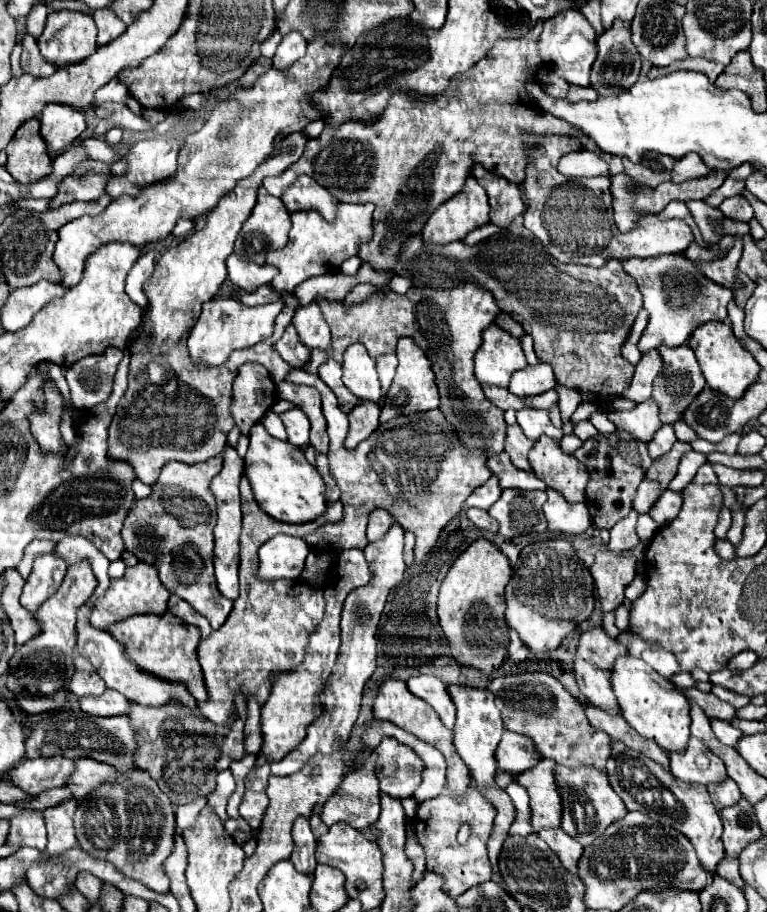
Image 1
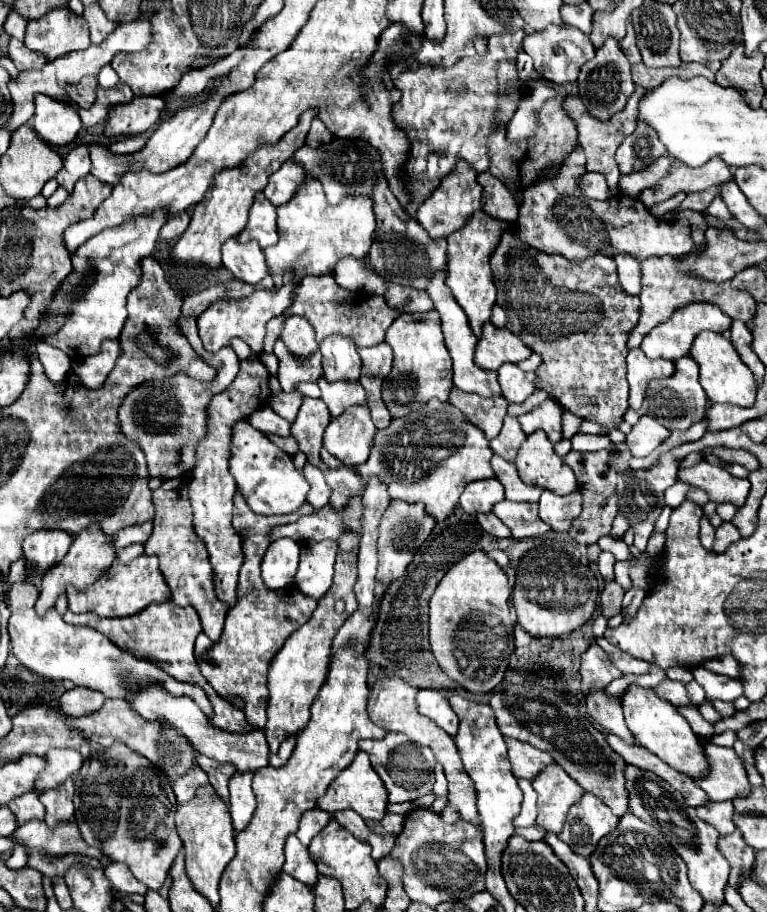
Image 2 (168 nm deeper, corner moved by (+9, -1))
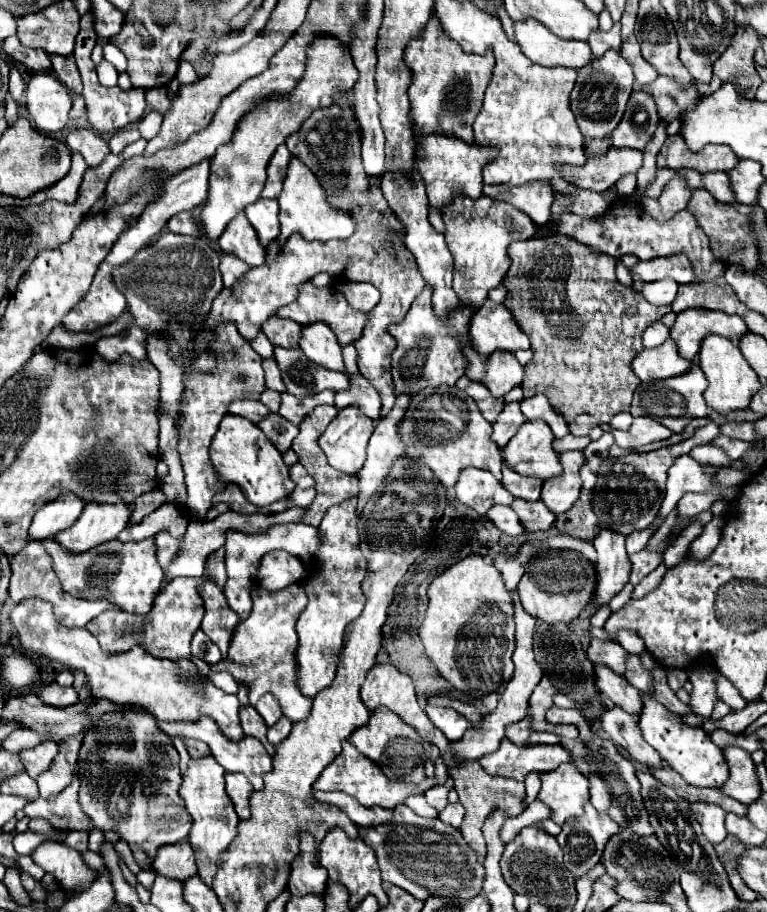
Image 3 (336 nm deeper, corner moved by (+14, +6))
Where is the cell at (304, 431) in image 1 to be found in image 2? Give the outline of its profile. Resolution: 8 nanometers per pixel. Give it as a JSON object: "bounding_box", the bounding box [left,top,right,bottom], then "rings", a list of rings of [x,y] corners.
{"bounding_box":[249,406,291,436],"rings":[[[269,406],[255,410],[249,416],[249,424],[263,434],[277,434],[277,436],[287,436],[289,428],[291,428],[291,424],[287,420],[283,420],[281,416],[277,416]]]}

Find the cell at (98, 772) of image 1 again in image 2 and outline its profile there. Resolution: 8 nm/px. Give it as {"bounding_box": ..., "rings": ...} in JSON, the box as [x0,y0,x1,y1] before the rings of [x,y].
{"bounding_box":[35,750,83,792],"rings":[[[49,750],[43,756],[43,760],[45,760],[45,768],[35,780],[37,792],[59,786],[61,782],[65,782],[67,776],[77,774],[83,764],[83,758],[77,750]]]}

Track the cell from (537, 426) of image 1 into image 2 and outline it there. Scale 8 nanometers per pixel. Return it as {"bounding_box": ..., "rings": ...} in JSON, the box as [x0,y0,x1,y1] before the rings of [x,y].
{"bounding_box":[519,398,563,444],"rings":[[[549,398],[541,406],[537,406],[531,412],[519,416],[519,424],[521,424],[525,434],[531,434],[535,430],[545,430],[549,440],[555,444],[563,438],[563,434],[561,434],[561,414],[563,414],[561,406],[557,406],[557,402],[553,402]]]}

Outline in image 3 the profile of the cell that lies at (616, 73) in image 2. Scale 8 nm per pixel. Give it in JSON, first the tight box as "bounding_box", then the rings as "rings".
{"bounding_box":[570,49,634,137],"rings":[[[608,49],[602,57],[596,57],[586,67],[582,67],[578,71],[576,87],[572,89],[572,95],[570,95],[570,109],[576,115],[582,135],[606,137],[608,133],[612,133],[612,129],[622,119],[632,87],[634,87],[632,65],[616,49]]]}

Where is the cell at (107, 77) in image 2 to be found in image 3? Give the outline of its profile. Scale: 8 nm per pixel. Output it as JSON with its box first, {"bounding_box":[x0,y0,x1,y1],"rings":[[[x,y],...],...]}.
{"bounding_box":[104,43,126,73],"rings":[[[112,43],[104,45],[104,59],[110,61],[118,69],[118,73],[126,71],[126,57],[124,57],[124,53],[118,47],[114,47]]]}

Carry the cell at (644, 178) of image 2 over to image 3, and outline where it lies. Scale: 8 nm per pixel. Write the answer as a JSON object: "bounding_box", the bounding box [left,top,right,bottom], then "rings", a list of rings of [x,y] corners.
{"bounding_box":[560,147,642,193],"rings":[[[610,147],[602,159],[588,159],[584,167],[564,165],[560,171],[568,181],[578,185],[580,189],[602,193],[610,185],[614,185],[620,177],[638,173],[640,167],[642,167],[642,151]]]}

